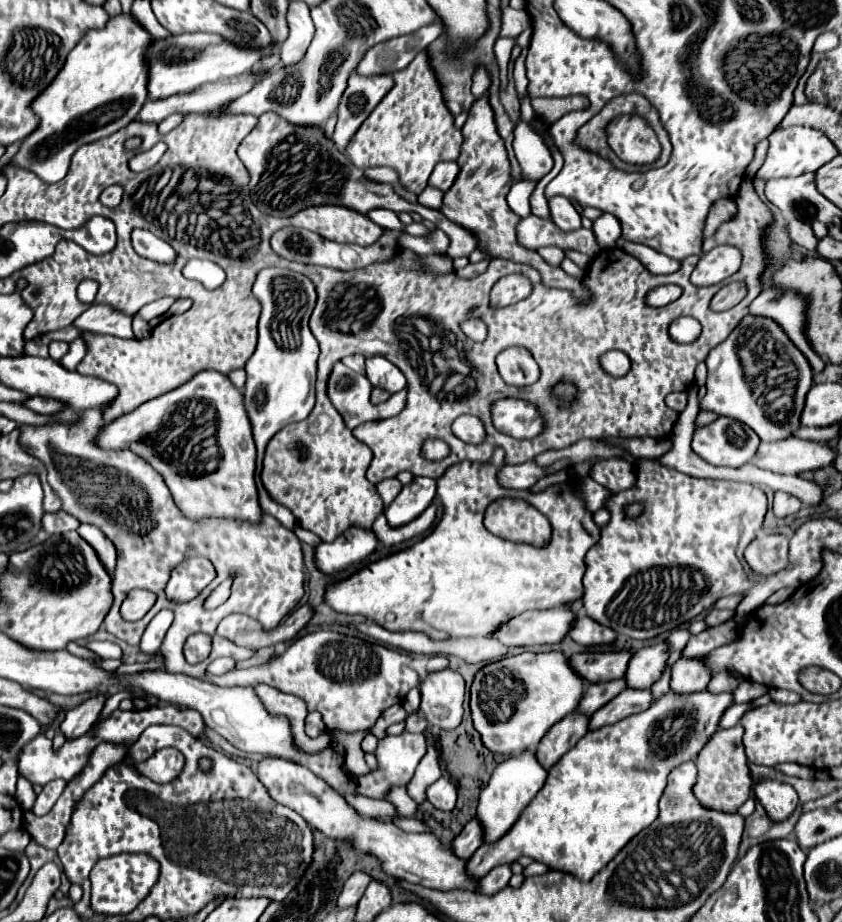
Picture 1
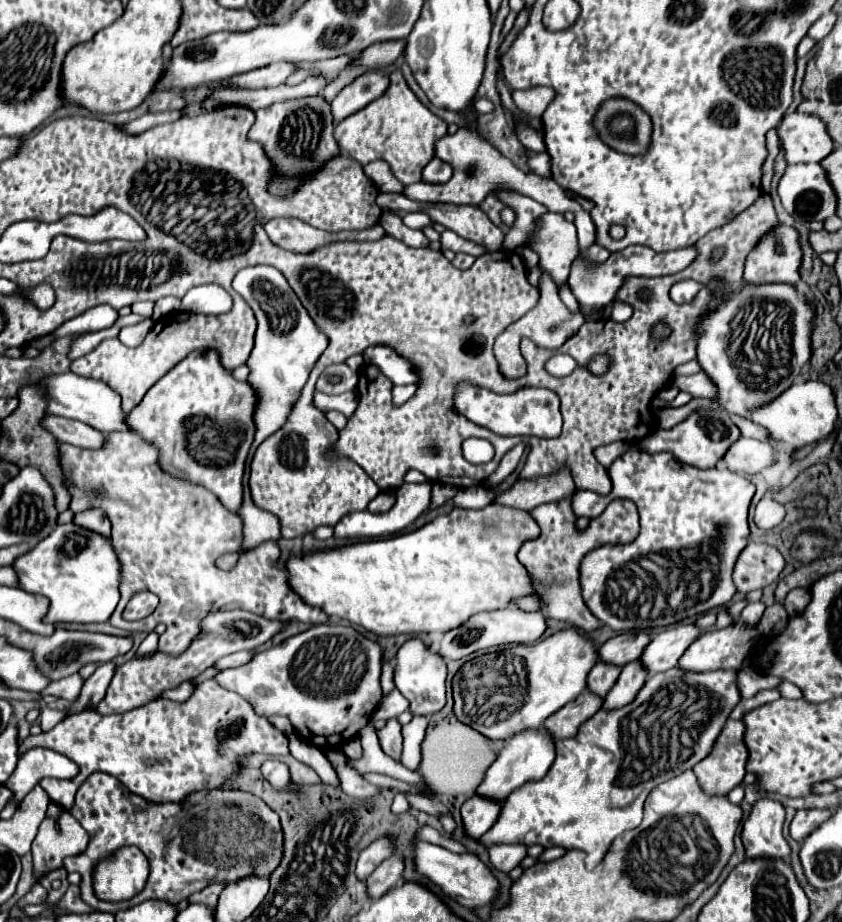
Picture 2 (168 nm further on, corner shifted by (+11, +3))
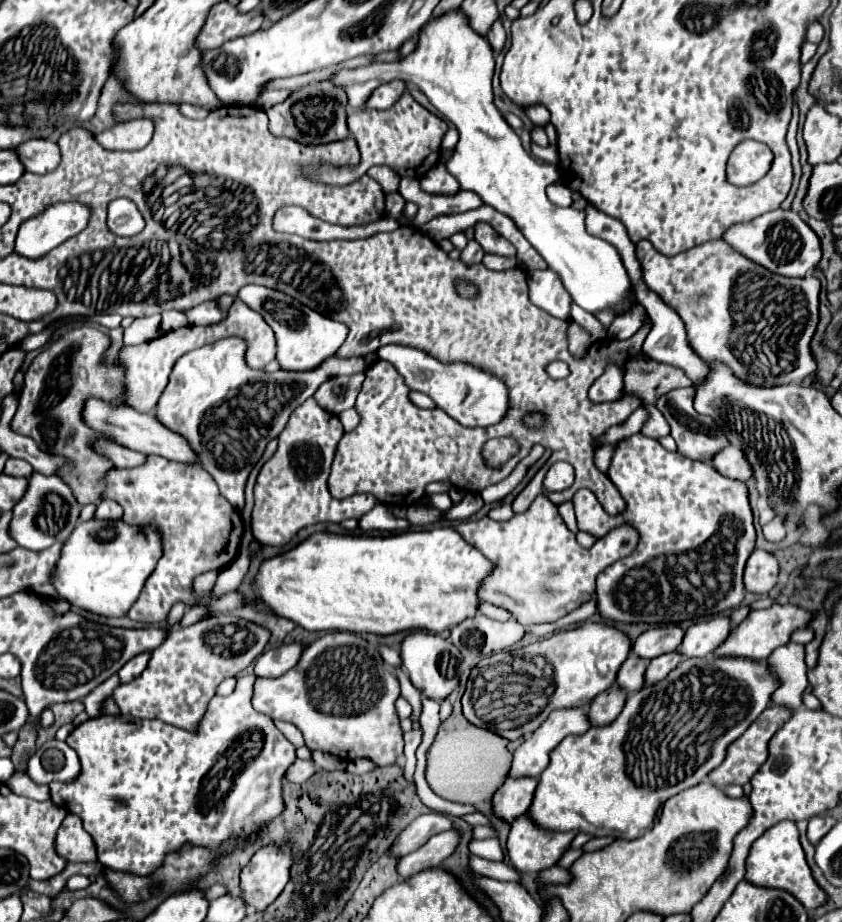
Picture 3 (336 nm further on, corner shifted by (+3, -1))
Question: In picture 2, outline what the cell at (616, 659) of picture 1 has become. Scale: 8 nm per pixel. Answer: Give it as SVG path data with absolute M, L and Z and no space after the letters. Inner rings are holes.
M620 634L598 646L598 660L614 666L624 666L640 656L640 650L650 642L648 634Z

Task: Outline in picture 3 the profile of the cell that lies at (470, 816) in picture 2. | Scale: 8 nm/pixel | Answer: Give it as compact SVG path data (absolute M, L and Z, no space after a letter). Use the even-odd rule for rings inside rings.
M506 778L506 782L498 788L494 794L494 812L498 818L512 822L512 818L518 818L524 814L534 798L534 790L538 786L536 778Z

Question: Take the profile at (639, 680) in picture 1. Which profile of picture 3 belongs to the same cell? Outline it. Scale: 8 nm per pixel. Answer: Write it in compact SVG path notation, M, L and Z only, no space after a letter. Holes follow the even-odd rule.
M714 616L712 620L698 622L686 630L684 642L678 652L686 658L712 654L732 632L732 622L728 616Z

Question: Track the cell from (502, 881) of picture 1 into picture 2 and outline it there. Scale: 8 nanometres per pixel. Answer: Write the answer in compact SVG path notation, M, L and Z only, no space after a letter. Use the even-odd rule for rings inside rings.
M492 846L490 850L490 862L500 872L510 872L522 858L526 858L524 846Z

